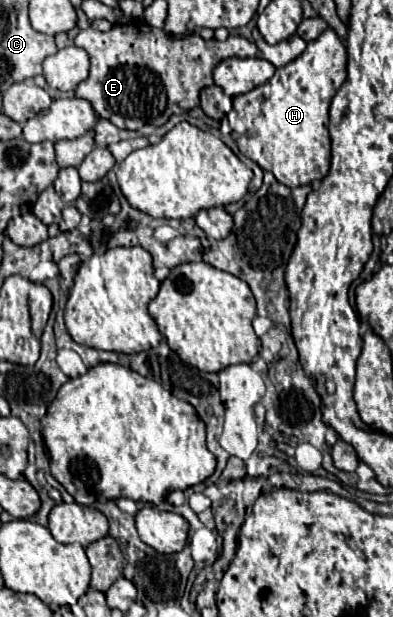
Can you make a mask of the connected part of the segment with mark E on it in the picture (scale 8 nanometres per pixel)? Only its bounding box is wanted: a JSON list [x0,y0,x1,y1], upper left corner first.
[75,20,257,130]

